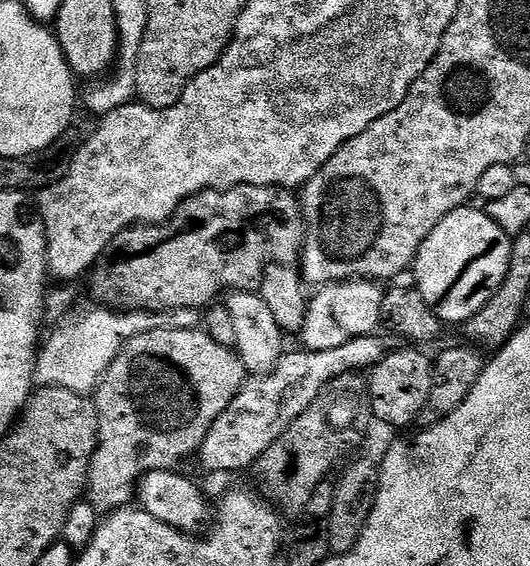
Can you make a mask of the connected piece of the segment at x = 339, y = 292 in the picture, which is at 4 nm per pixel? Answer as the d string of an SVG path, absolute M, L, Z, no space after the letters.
M356 278L344 280L338 284L324 284L318 289L314 297L310 297L305 314L304 324L301 331L303 338L302 347L308 352L333 350L335 347L345 346L351 339L370 336L380 327L383 315L381 314L381 302L383 301L384 289L374 280Z

